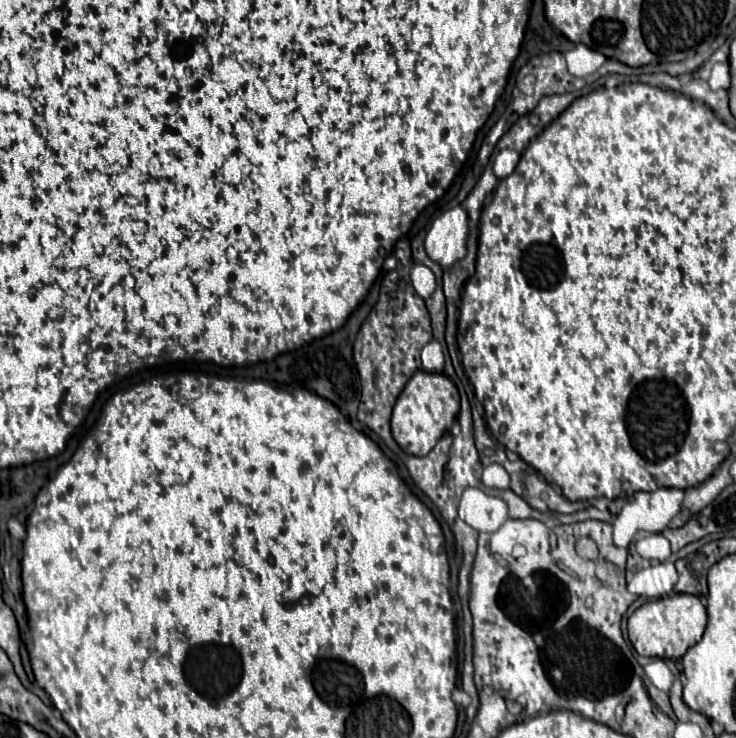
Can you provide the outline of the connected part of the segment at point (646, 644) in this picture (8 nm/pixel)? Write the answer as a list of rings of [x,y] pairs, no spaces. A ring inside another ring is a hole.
[[[671,594],[667,598],[659,598],[653,602],[645,602],[639,606],[627,622],[629,640],[639,656],[645,658],[663,658],[663,660],[679,660],[685,652],[697,644],[705,632],[707,612],[701,600],[693,594]]]

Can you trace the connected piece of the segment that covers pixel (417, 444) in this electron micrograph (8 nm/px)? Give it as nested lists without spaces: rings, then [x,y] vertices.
[[[417,370],[393,406],[391,418],[393,438],[403,448],[403,452],[413,456],[425,456],[431,452],[437,440],[451,428],[457,412],[459,412],[459,392],[455,384],[443,374]]]

